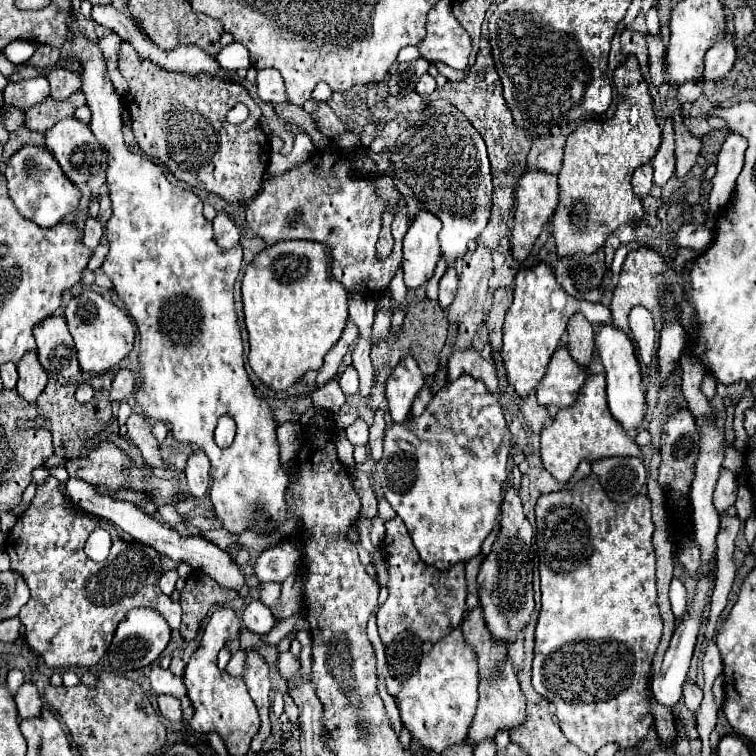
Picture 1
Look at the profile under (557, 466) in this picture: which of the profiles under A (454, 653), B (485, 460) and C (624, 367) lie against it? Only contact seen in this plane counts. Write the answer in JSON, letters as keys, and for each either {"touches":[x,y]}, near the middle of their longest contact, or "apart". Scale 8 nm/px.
{"A":"apart","B":"apart","C":{"touches":[605,391]}}

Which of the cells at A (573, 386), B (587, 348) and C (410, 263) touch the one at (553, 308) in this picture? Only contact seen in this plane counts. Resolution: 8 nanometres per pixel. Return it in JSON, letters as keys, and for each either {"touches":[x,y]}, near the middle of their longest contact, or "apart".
{"A":{"touches":[547,366]},"B":{"touches":[568,321]},"C":"apart"}

